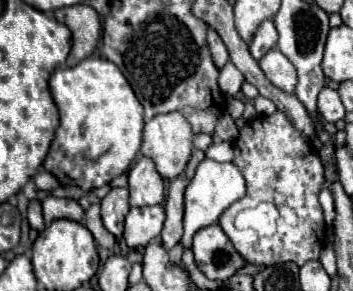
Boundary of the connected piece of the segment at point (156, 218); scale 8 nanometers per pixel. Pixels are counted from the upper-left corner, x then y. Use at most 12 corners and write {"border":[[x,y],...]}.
{"border":[[164,206],[130,208],[124,240],[144,248],[160,236]]}

